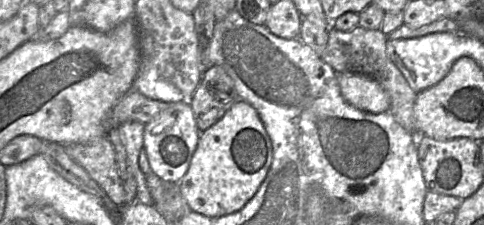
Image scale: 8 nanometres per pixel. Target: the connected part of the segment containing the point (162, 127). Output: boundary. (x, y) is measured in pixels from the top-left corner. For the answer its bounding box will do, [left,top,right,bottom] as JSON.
[143,101,200,182]

